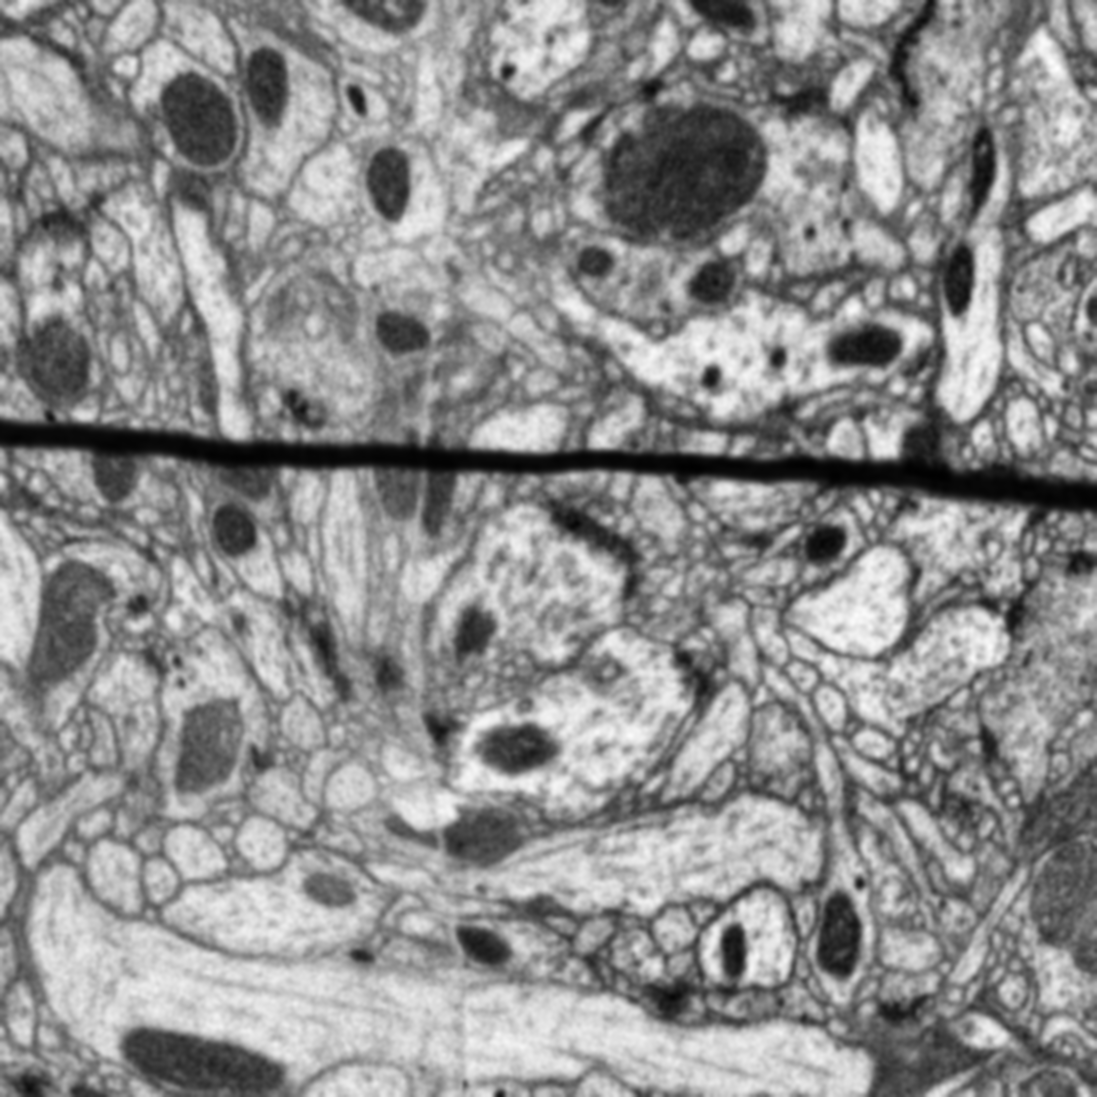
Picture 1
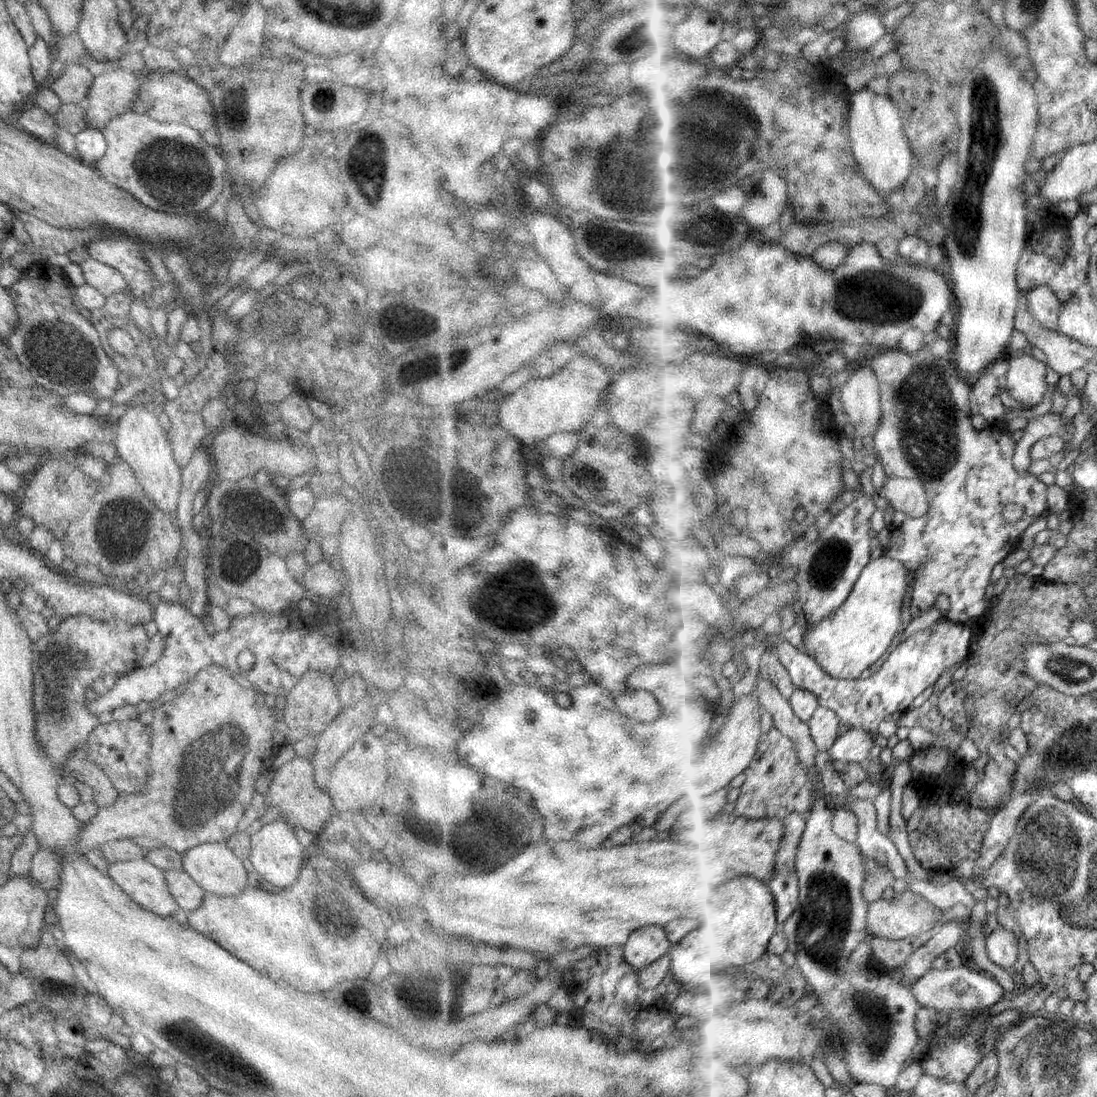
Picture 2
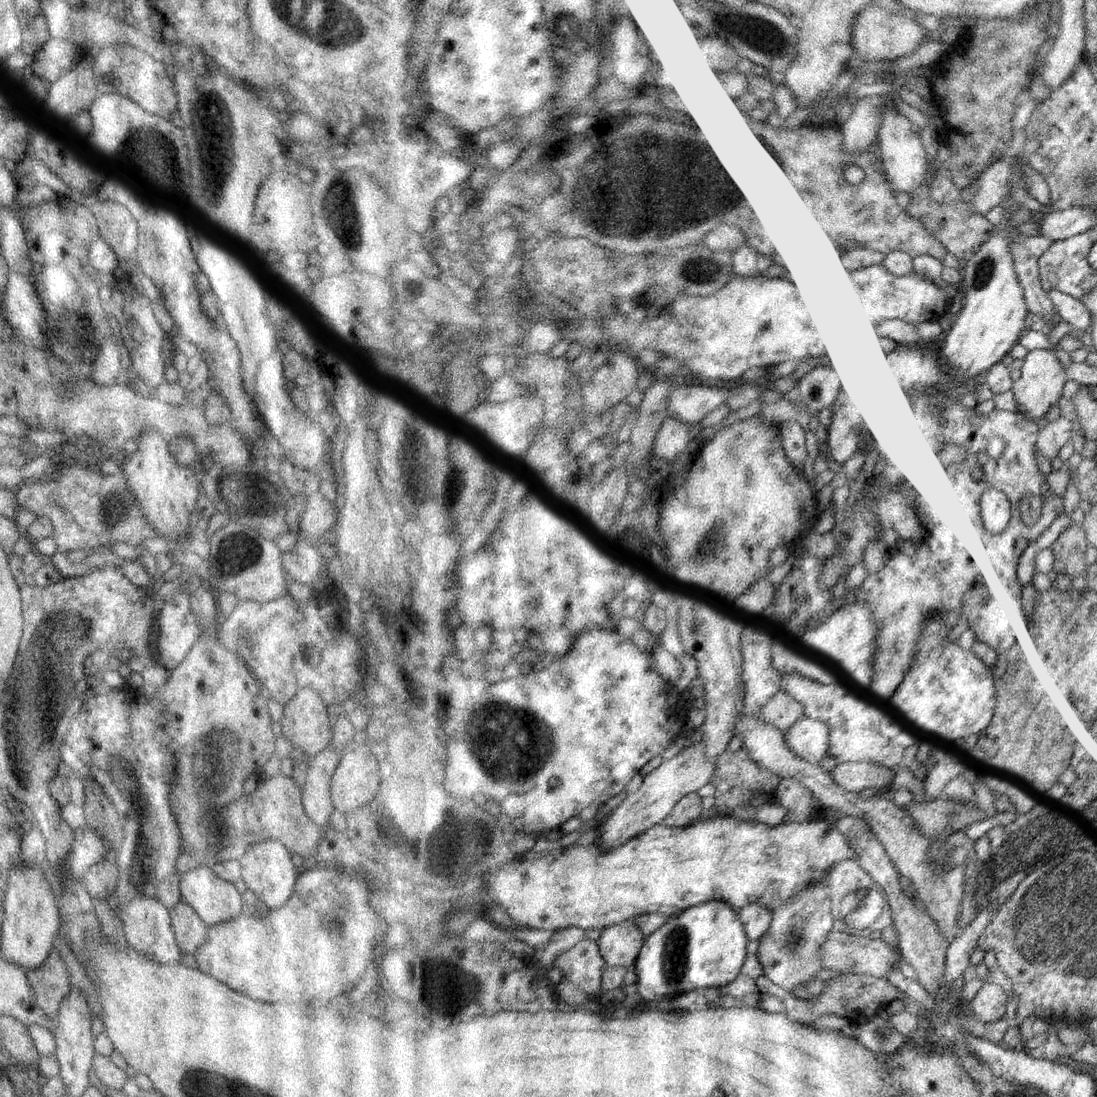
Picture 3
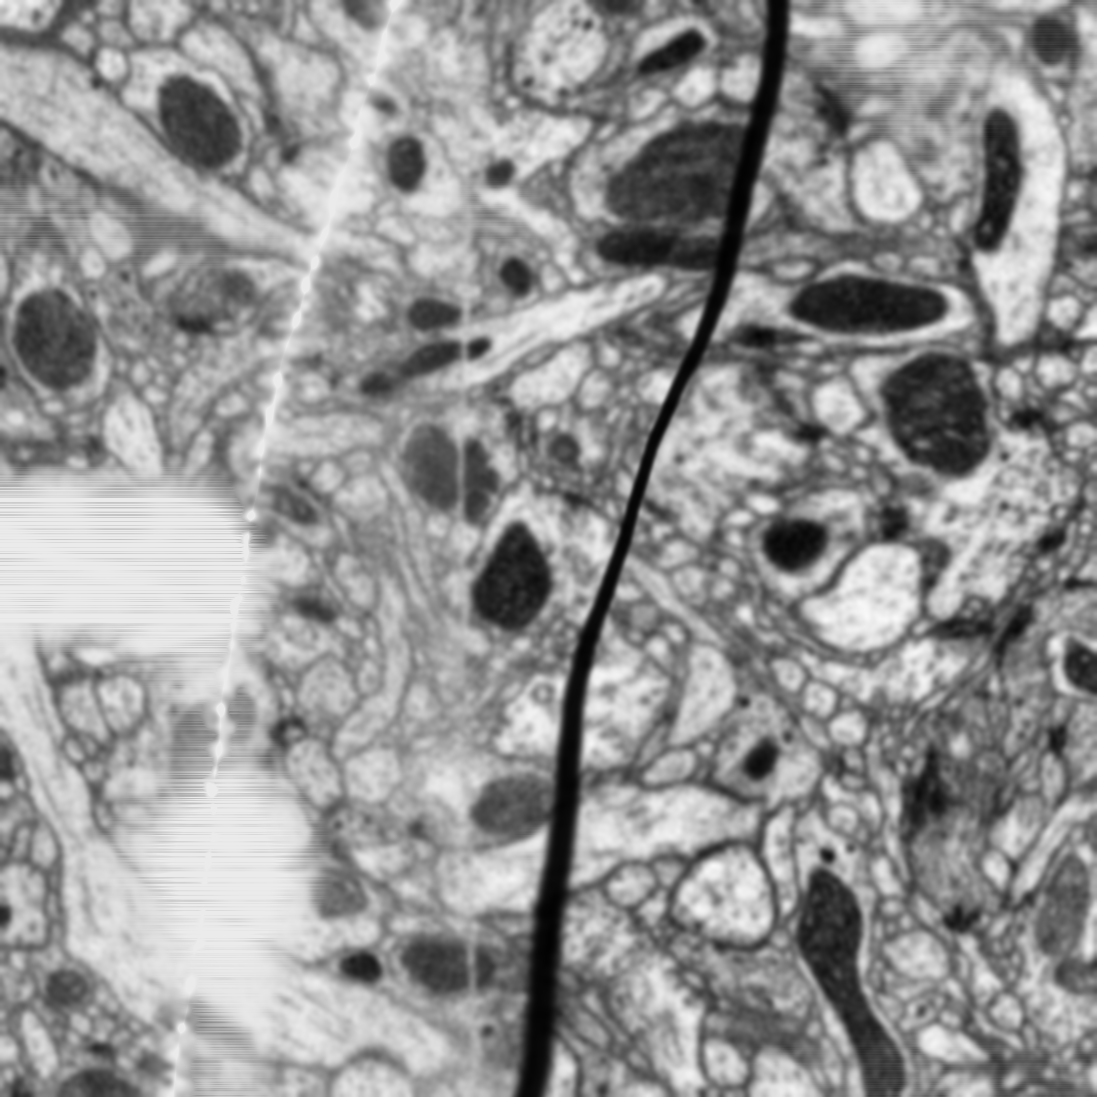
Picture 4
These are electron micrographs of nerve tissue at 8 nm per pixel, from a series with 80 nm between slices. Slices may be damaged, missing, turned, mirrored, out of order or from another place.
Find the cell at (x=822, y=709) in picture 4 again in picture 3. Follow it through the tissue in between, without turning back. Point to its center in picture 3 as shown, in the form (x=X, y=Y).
(x=811, y=739)

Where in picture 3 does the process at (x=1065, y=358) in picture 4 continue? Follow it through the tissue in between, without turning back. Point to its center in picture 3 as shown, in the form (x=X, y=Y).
(x=1038, y=389)

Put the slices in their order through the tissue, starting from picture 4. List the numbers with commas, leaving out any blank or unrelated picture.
4, 2, 1, 3

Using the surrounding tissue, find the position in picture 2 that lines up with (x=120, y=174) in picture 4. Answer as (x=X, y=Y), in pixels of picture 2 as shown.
(x=104, y=232)

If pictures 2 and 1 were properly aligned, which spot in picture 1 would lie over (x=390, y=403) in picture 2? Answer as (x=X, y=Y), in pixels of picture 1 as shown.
(x=372, y=423)

